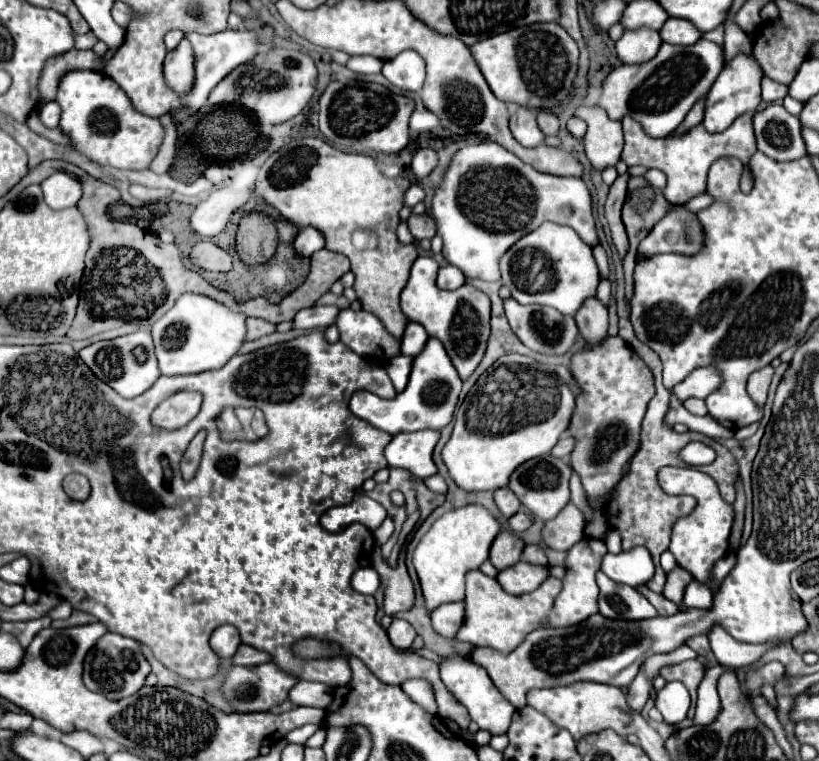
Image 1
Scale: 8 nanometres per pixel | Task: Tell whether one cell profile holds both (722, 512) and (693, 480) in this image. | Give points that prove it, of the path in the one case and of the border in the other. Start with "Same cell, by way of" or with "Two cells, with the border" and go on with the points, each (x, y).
Same cell, by way of (716, 497)

